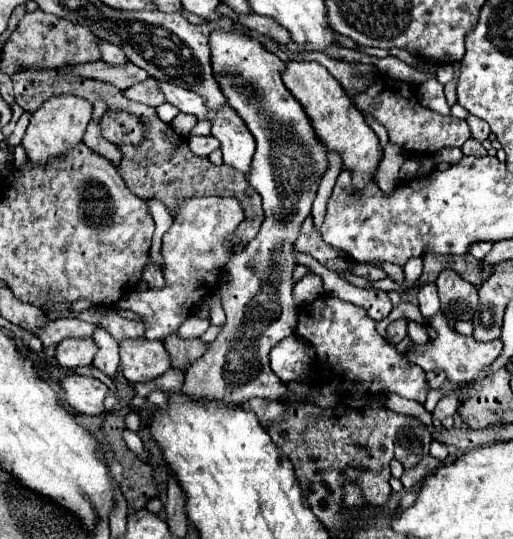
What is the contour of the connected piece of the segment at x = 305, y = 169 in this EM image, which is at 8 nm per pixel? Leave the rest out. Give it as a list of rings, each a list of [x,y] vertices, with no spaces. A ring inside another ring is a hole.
[[[221,29],[211,31],[209,49],[217,85],[257,141],[249,183],[263,197],[265,221],[257,237],[233,255],[221,273],[219,295],[223,297],[227,321],[217,339],[209,343],[207,353],[187,369],[181,391],[191,397],[225,403],[245,403],[253,397],[285,401],[289,387],[273,375],[269,351],[281,339],[293,335],[297,327],[297,305],[291,297],[295,283],[291,279],[295,267],[293,241],[303,219],[311,213],[319,181],[329,167],[329,151],[317,147],[317,135],[305,109],[283,85],[283,61],[277,55],[251,37]]]

